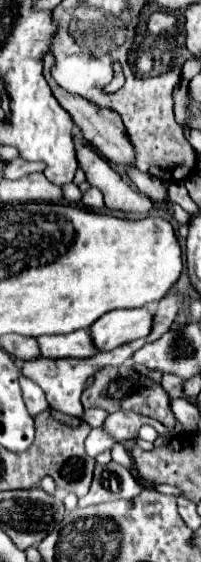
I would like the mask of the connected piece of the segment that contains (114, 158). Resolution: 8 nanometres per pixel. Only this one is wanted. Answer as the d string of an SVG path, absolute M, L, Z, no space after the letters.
M45 54L45 58L43 58L43 76L45 76L45 80L47 80L53 96L55 96L57 102L61 104L61 108L71 114L75 126L83 132L85 140L87 140L91 146L95 146L97 152L99 152L101 156L105 156L107 160L111 160L111 162L115 162L115 164L121 164L121 166L133 166L133 164L135 164L135 150L133 150L133 144L129 142L127 130L125 130L125 126L123 126L123 122L121 122L121 116L119 116L115 110L101 108L101 106L85 100L83 96L65 92L65 90L51 78L51 74L49 74L51 64L53 64L53 54Z

